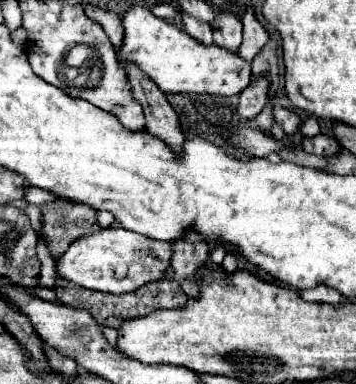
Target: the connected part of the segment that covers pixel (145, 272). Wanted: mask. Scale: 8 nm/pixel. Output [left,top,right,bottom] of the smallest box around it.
[55,227,171,293]

